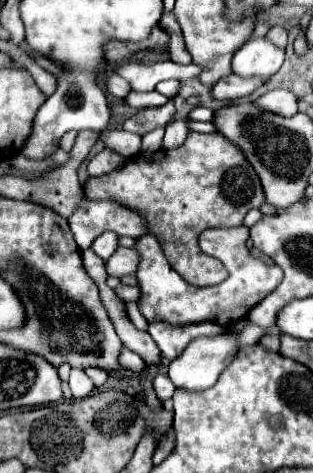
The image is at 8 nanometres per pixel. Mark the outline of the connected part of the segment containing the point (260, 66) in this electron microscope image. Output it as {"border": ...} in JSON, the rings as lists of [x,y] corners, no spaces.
{"border":[[[261,36],[261,38],[251,38],[247,40],[233,56],[233,72],[239,74],[239,76],[263,76],[263,78],[269,78],[273,76],[281,64],[285,60],[285,50],[275,46],[267,36]]]}

